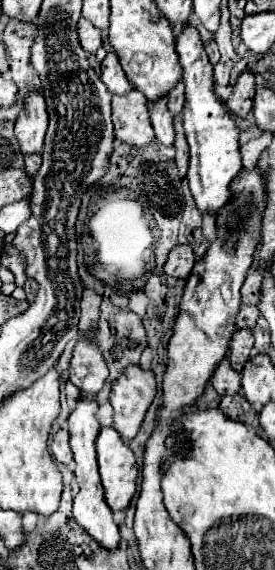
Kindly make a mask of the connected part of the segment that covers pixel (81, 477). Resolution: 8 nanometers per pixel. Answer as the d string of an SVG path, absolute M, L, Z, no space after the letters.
M80 398L76 408L70 412L68 416L68 424L70 424L70 448L74 454L74 462L76 462L76 484L80 486L80 492L74 498L74 518L76 522L96 540L100 542L104 548L108 550L116 550L118 542L120 542L120 532L118 526L112 520L112 510L108 508L106 500L104 500L104 488L100 484L100 474L98 474L98 462L96 462L96 448L94 442L98 438L100 432L100 422L96 418L98 412L98 402L96 400L88 400L88 398Z

